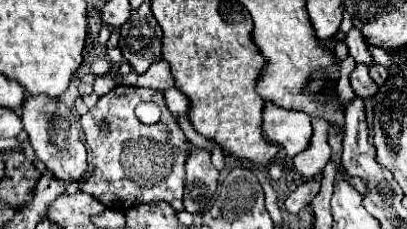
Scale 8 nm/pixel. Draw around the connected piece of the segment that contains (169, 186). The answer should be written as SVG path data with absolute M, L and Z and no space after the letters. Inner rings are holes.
M115 86L111 92L99 98L99 102L89 108L81 118L85 132L85 142L89 148L89 174L85 176L81 190L95 196L107 208L119 212L129 210L137 204L149 202L169 202L175 210L183 210L183 182L185 182L185 162L189 158L191 144L185 132L179 128L177 120L167 110L163 90L139 88L139 86ZM153 100L161 108L161 118L155 124L143 124L135 116L135 106L139 102ZM107 120L111 132L107 136L99 134L97 122Z

